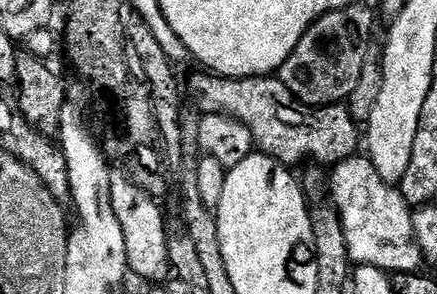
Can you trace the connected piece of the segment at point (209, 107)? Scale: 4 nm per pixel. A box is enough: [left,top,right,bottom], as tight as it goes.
[190,72,360,168]

